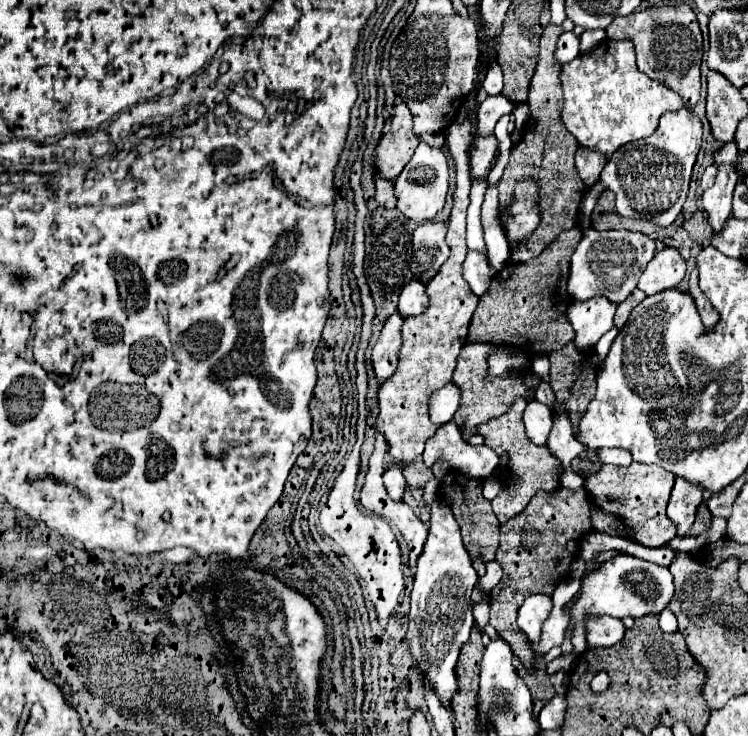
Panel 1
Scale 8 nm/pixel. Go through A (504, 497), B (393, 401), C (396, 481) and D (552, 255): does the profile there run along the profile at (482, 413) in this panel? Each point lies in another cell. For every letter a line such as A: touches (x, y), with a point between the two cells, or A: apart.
A: touches (502, 414)
B: touches (456, 360)
C: apart
D: touches (481, 342)

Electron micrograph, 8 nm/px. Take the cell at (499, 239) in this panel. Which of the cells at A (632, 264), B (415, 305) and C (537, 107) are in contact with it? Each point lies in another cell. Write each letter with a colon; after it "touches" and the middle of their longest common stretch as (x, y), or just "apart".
A: apart
B: apart
C: touches (498, 208)

